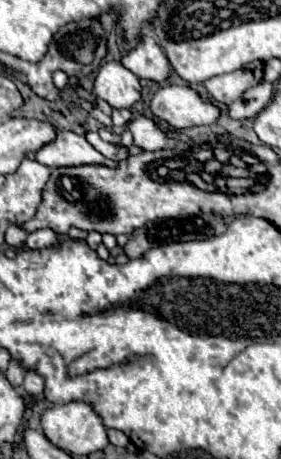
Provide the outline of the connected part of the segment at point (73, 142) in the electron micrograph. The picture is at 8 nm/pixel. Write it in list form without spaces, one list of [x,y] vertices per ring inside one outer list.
[[[58,130],[60,136],[52,142],[40,148],[36,152],[36,160],[50,168],[62,168],[62,166],[84,166],[84,164],[100,164],[108,168],[116,168],[118,164],[106,156],[102,156],[84,136],[74,132]]]

